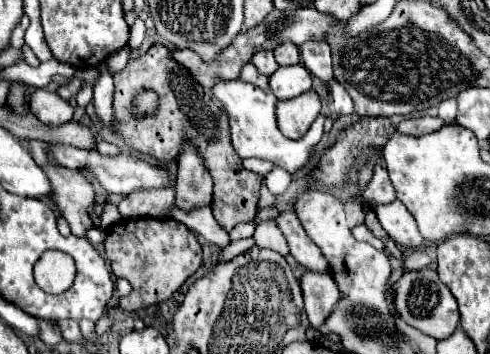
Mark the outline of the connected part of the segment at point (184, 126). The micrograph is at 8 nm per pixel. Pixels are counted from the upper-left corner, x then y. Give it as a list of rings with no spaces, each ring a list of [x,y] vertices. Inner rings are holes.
[[[154,43],[142,57],[138,57],[134,61],[128,61],[126,69],[122,69],[120,73],[114,75],[114,83],[116,83],[116,91],[114,91],[112,107],[114,107],[114,113],[116,113],[116,131],[132,149],[136,149],[140,153],[154,155],[160,163],[168,163],[168,161],[172,161],[172,159],[176,159],[180,155],[182,141],[184,141],[184,137],[188,137],[198,147],[208,171],[210,171],[210,175],[214,179],[212,211],[214,211],[214,217],[220,223],[220,227],[230,231],[234,225],[254,219],[264,177],[260,177],[260,175],[256,175],[256,173],[242,167],[242,159],[234,153],[234,147],[230,143],[228,115],[212,99],[208,99],[208,93],[192,79],[188,69],[184,69],[184,65],[180,65],[178,61],[172,61],[172,47],[162,45],[162,43]],[[140,89],[152,89],[160,97],[158,109],[148,117],[132,117],[132,99],[134,99],[132,95],[138,93]]]

